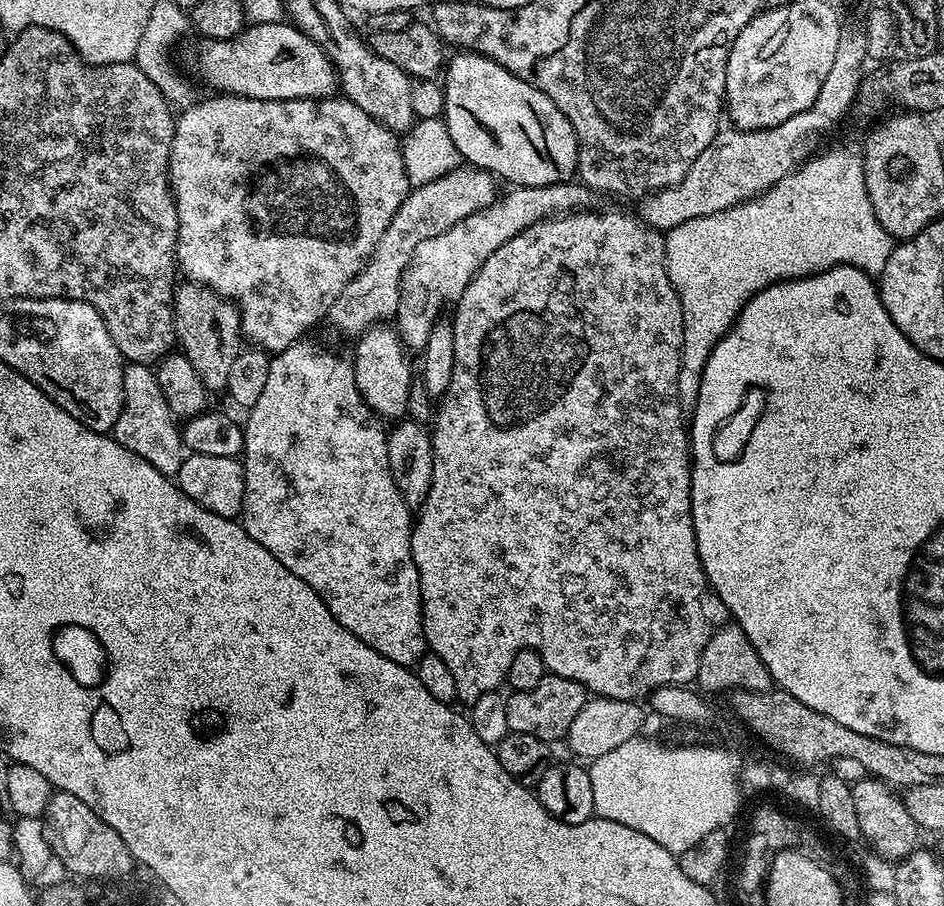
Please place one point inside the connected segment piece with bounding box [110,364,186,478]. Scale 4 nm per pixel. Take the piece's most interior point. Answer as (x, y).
(146, 426)

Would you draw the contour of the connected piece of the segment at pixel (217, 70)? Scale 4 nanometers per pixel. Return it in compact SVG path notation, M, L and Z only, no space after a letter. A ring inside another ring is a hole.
M291 22L252 24L233 40L209 40L201 45L196 68L217 93L246 100L317 100L337 95L332 59Z

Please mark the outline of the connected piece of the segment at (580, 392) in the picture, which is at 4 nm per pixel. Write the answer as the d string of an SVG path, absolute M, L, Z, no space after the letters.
M577 210L559 218L549 218L539 224L531 224L514 238L510 238L478 270L476 277L466 286L454 305L456 317L450 323L454 330L454 374L450 378L450 386L442 398L440 409L436 412L436 428L431 429L434 446L434 478L430 486L430 494L426 494L426 502L421 504L418 515L412 525L412 557L420 575L420 607L424 613L424 643L431 655L442 658L450 674L454 674L457 697L471 702L482 698L482 694L495 692L508 679L510 658L520 648L533 648L544 659L544 667L553 676L570 678L578 682L589 693L598 696L609 696L619 700L639 701L649 695L650 690L664 687L667 684L691 685L698 674L698 666L702 658L702 650L706 650L706 642L710 635L710 625L706 614L702 614L702 602L706 595L706 577L704 567L698 554L696 535L692 525L692 465L690 463L690 432L686 427L686 410L680 405L678 394L678 374L680 373L680 351L684 349L684 323L682 322L682 306L676 297L674 286L668 277L666 254L664 253L664 236L655 228L649 228L643 220L635 215L627 216L624 212L592 212L593 210Z

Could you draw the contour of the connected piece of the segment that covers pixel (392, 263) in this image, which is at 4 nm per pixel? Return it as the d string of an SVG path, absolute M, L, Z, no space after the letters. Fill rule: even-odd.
M461 166L434 182L413 187L402 202L402 206L394 214L394 218L390 220L390 226L386 226L386 234L382 234L374 254L365 262L364 269L346 284L346 290L342 290L342 294L338 294L334 306L328 311L327 319L332 320L342 335L359 338L377 322L387 321L384 320L387 316L388 319L395 317L400 297L400 276L406 270L418 242L426 242L426 238L434 238L448 230L450 226L454 226L462 218L490 206L498 198L495 183L497 184L497 181L491 172L484 172L480 168L471 166Z

